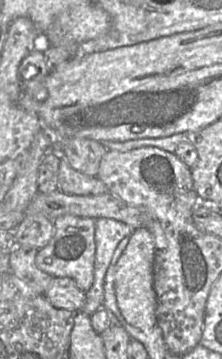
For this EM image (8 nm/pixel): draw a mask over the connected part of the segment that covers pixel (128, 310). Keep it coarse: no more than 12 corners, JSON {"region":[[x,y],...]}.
{"region":[[138,228],[115,265],[124,319],[157,325],[154,237]]}

